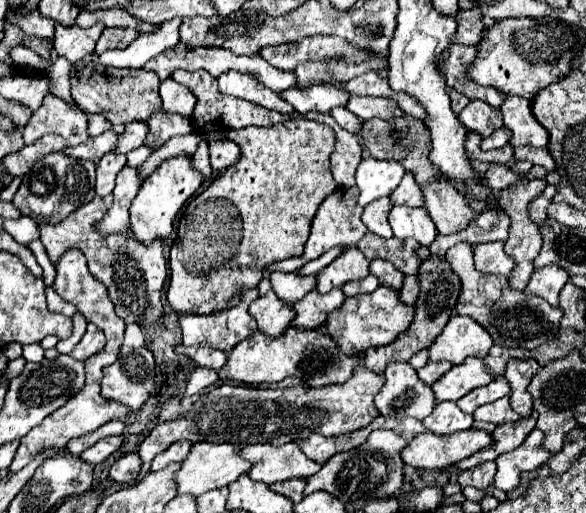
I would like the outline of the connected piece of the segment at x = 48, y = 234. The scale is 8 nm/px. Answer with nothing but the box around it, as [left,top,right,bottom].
[39,195,167,326]

